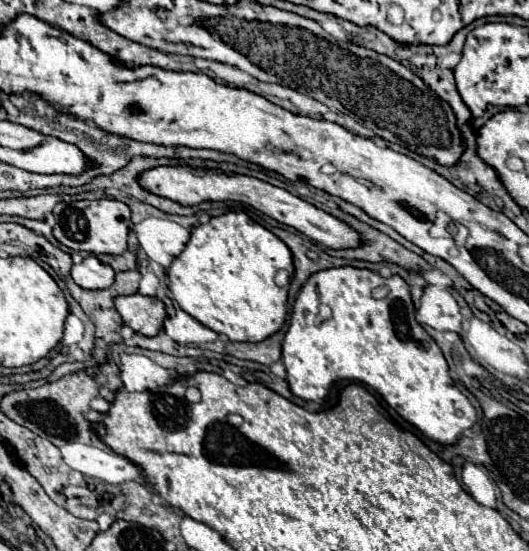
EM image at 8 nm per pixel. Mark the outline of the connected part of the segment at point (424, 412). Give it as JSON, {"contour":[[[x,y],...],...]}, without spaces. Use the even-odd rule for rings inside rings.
{"contour":[[[353,266],[327,268],[311,274],[299,290],[291,310],[289,328],[283,338],[283,364],[287,368],[287,382],[295,396],[309,402],[323,402],[327,390],[335,382],[351,378],[373,388],[403,420],[419,428],[427,438],[441,444],[455,444],[459,434],[471,428],[477,416],[475,406],[467,400],[467,396],[461,394],[461,390],[457,390],[455,382],[451,380],[447,362],[437,342],[417,322],[409,286],[397,274],[383,278],[377,272]],[[377,286],[389,288],[389,294],[383,300],[375,300],[371,296],[371,290]],[[325,306],[331,310],[331,314],[321,314]]]}

